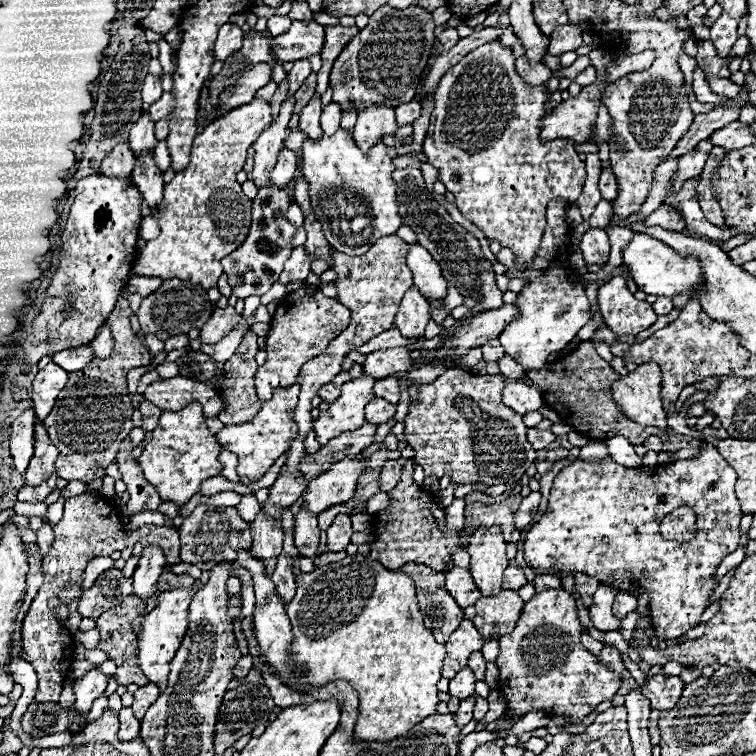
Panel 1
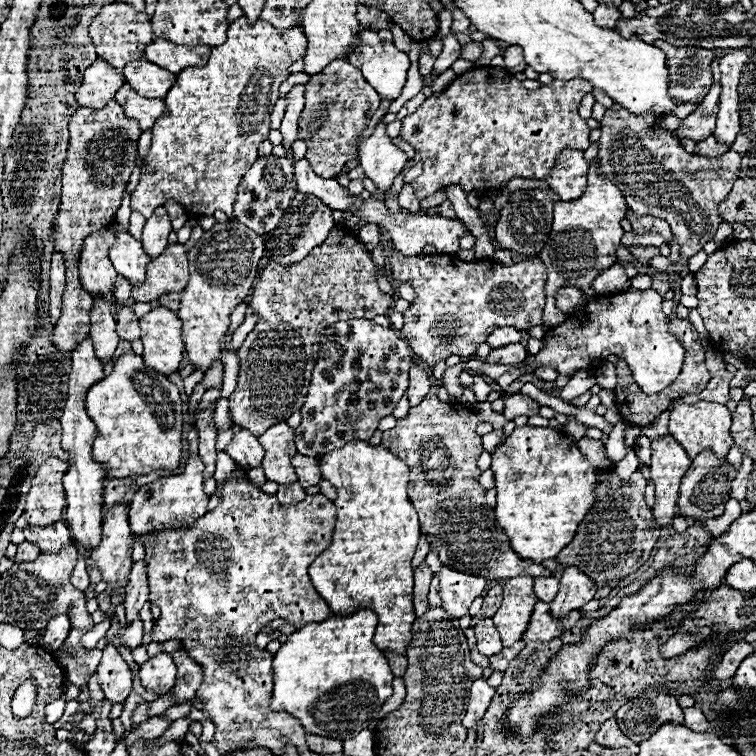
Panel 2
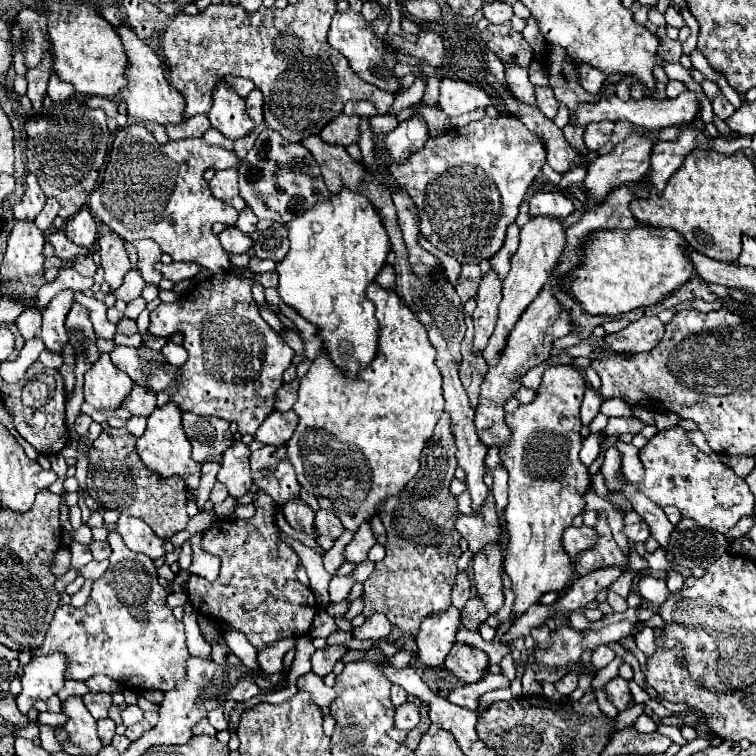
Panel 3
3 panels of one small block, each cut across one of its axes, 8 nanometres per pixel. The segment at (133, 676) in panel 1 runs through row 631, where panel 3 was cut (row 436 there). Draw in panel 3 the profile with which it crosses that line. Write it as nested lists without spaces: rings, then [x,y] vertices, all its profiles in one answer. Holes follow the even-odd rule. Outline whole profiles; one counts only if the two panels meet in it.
[[[104,426],[102,434],[94,440],[90,450],[88,492],[102,508],[142,518],[160,538],[170,538],[188,524],[186,482],[176,476],[160,478],[160,474],[148,470],[136,454],[136,438],[124,428]]]

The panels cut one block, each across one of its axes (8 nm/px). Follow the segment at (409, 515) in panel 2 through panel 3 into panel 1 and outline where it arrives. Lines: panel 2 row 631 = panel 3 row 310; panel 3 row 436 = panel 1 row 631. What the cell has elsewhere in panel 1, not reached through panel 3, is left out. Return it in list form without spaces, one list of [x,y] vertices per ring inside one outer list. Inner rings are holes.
[[[362,554],[346,556],[344,560],[332,562],[332,564],[326,564],[326,566],[320,566],[320,568],[316,568],[316,570],[310,572],[310,574],[300,574],[300,576],[296,578],[296,594],[294,594],[292,602],[286,607],[286,613],[292,625],[292,636],[294,636],[294,640],[292,640],[289,649],[291,663],[304,668],[304,678],[302,678],[302,680],[296,680],[296,682],[290,682],[290,684],[286,684],[286,686],[288,686],[290,690],[294,690],[294,692],[304,694],[306,690],[326,686],[328,682],[334,682],[334,680],[348,680],[348,682],[352,682],[352,688],[358,692],[358,698],[360,698],[360,716],[358,716],[356,730],[354,730],[354,738],[356,738],[358,742],[364,742],[364,740],[366,740],[366,742],[390,742],[390,740],[396,740],[396,738],[404,736],[412,726],[420,724],[424,718],[436,714],[436,706],[440,704],[436,684],[438,684],[438,680],[442,678],[440,670],[442,670],[442,662],[444,662],[444,646],[438,644],[438,642],[432,638],[432,632],[430,632],[428,628],[424,628],[422,612],[420,612],[418,602],[416,602],[416,588],[414,588],[414,582],[412,582],[404,572],[386,570],[378,560],[364,558]]]

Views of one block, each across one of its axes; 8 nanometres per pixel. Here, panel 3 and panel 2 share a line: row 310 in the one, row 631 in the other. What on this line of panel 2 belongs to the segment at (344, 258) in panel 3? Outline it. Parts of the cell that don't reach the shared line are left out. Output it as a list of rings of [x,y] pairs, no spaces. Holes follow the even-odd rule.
[[[358,610],[352,616],[346,618],[332,616],[320,624],[308,624],[290,634],[288,642],[282,644],[282,648],[274,656],[276,676],[274,676],[270,710],[288,712],[290,716],[298,718],[308,732],[328,738],[344,740],[368,728],[368,724],[374,718],[378,718],[384,700],[392,696],[392,680],[394,680],[386,656],[372,644],[376,622],[378,618],[372,614],[372,610]]]

